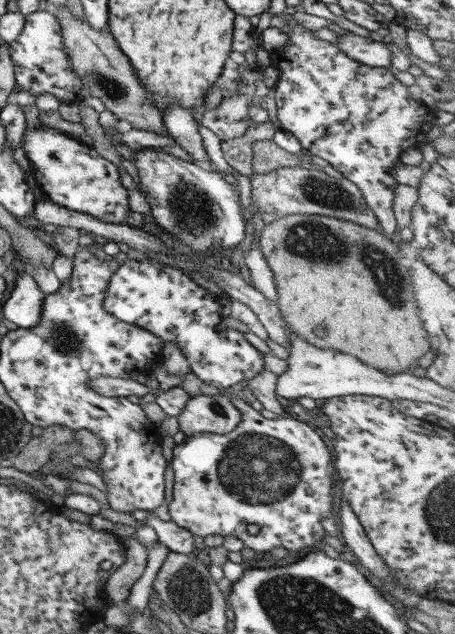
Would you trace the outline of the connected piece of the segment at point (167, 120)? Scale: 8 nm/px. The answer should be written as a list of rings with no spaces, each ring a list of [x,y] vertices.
[[[171,104],[162,109],[162,123],[174,142],[191,157],[191,163],[215,171],[211,162],[201,146],[201,138],[197,132],[196,124],[191,111],[179,104]]]

